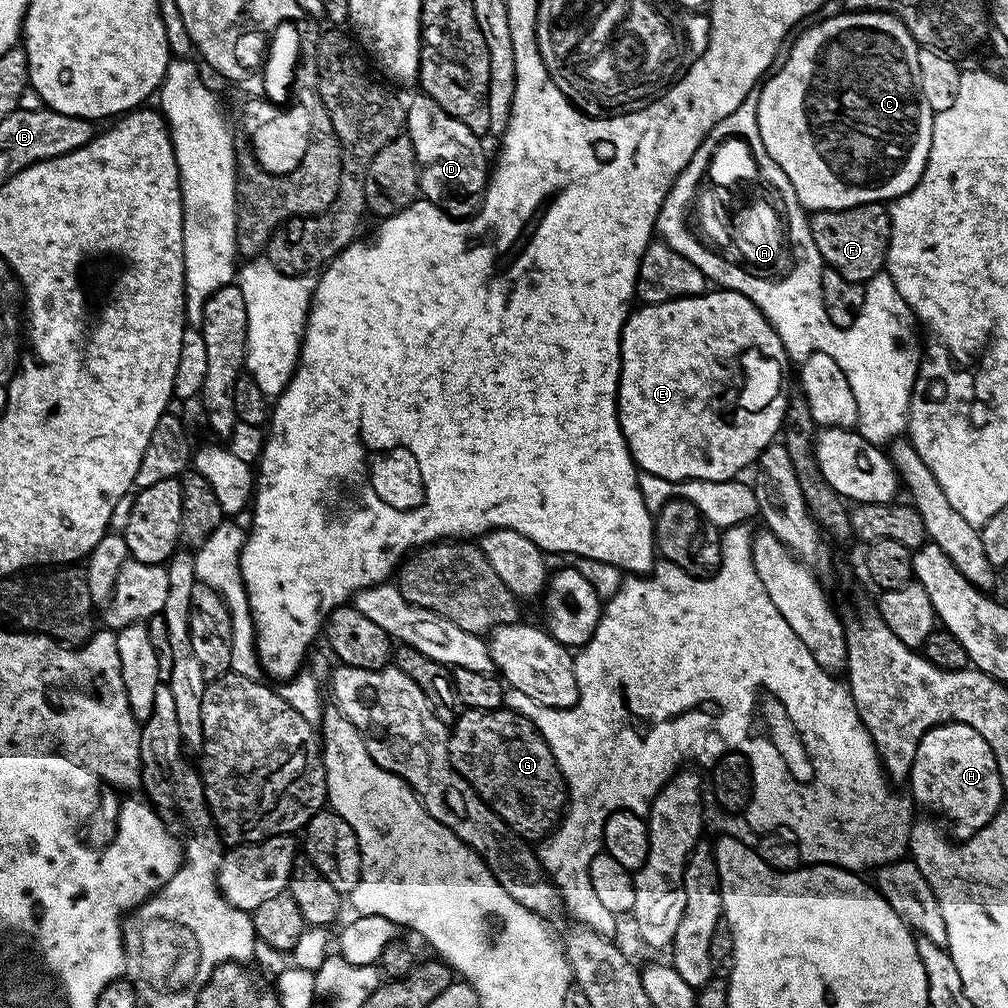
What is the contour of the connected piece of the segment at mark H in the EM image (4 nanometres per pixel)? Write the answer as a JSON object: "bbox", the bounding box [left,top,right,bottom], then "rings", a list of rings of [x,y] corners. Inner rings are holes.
{"bbox":[907,724,1006,842],"rings":[[[939,724],[926,733],[922,742],[918,742],[907,783],[912,784],[911,799],[919,807],[921,804],[924,808],[941,812],[947,831],[960,842],[981,832],[1000,815],[1000,809],[1005,803],[1006,781],[1000,777],[990,742],[986,742],[978,730],[965,724]]]}

